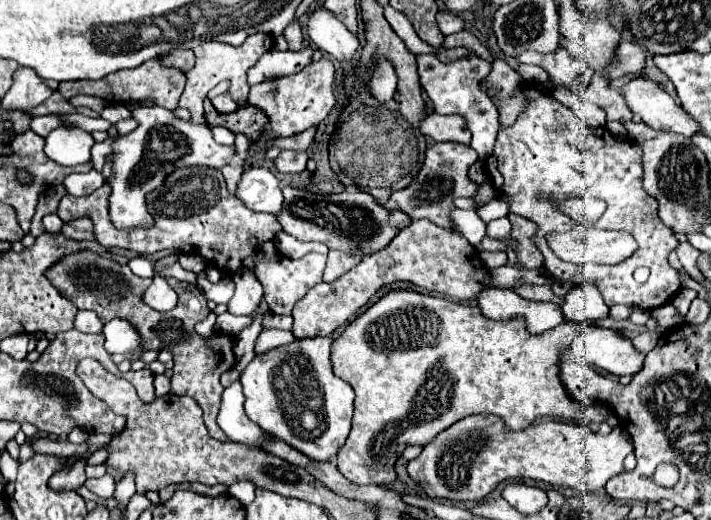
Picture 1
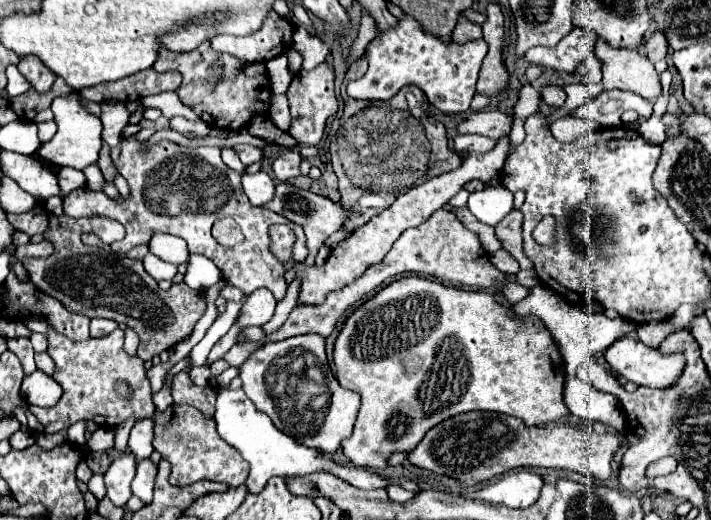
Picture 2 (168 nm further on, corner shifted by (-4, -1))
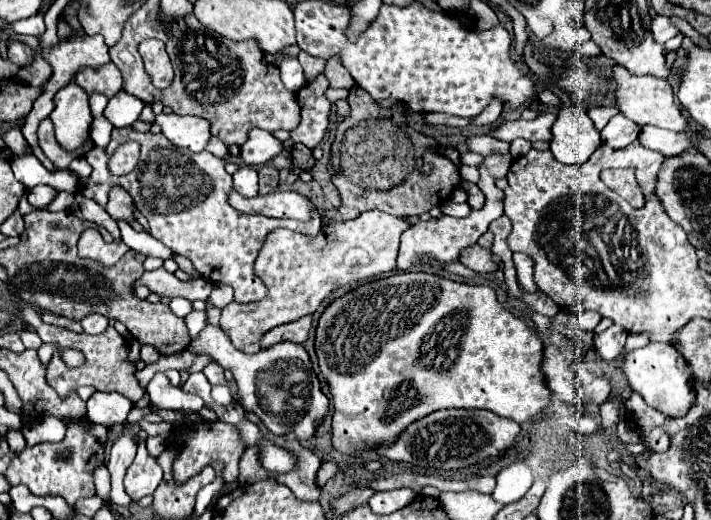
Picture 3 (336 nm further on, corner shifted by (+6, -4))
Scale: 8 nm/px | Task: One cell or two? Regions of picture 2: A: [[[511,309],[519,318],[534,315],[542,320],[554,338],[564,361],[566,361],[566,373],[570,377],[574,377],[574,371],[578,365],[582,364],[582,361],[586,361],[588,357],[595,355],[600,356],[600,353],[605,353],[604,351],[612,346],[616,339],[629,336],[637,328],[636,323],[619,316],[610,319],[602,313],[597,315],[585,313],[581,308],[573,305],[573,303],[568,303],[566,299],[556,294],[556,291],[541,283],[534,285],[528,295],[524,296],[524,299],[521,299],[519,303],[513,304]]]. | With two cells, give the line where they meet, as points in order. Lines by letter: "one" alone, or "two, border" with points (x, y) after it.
A: one

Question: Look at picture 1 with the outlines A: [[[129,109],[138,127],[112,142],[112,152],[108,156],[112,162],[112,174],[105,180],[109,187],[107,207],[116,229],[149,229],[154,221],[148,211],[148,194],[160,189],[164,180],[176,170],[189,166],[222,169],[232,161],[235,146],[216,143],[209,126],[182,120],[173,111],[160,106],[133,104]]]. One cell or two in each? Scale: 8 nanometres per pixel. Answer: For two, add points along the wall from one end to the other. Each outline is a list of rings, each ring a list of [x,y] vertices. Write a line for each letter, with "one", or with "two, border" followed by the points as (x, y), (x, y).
A: one

